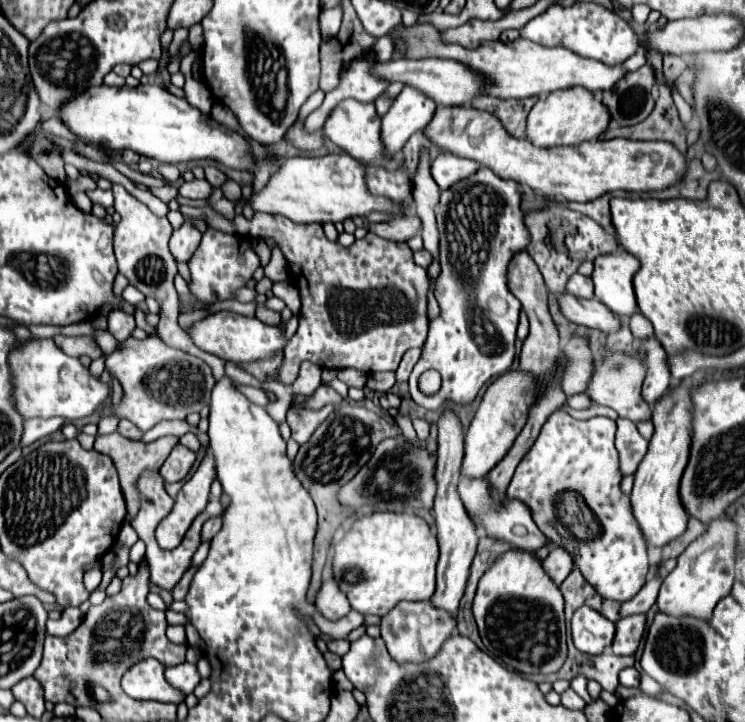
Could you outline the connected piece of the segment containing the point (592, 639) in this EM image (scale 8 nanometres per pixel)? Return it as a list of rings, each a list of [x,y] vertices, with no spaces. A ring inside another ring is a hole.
[[[582,606],[572,616],[572,642],[584,654],[602,654],[614,640],[614,624],[596,610]]]

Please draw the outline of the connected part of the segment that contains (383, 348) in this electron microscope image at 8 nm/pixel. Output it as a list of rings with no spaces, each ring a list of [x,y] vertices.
[[[182,206],[182,214],[194,218],[206,218],[210,228],[220,232],[240,232],[252,238],[270,238],[274,240],[286,262],[288,262],[288,280],[294,280],[300,300],[302,300],[302,320],[298,332],[284,348],[284,366],[280,372],[280,382],[292,384],[298,376],[298,368],[302,360],[312,360],[322,368],[358,368],[366,374],[396,370],[402,354],[410,348],[422,348],[428,334],[428,292],[430,292],[430,276],[428,270],[416,266],[412,262],[412,250],[406,242],[392,242],[368,232],[362,240],[356,240],[352,246],[342,246],[338,242],[326,240],[320,224],[294,224],[286,216],[260,214],[256,212],[252,220],[246,220],[242,214],[228,222],[226,218],[216,218],[216,212],[210,208],[192,208]]]

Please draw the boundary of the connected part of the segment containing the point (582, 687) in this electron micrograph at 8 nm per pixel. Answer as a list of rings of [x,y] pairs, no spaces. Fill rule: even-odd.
[[[578,676],[578,678],[572,680],[572,690],[574,690],[576,694],[580,694],[586,704],[592,704],[592,702],[594,702],[594,700],[590,698],[588,690],[586,690],[586,678],[584,678],[584,676]]]

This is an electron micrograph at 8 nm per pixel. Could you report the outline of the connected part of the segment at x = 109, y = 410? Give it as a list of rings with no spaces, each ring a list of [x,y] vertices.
[[[152,336],[146,340],[128,338],[118,344],[116,350],[106,356],[106,370],[120,382],[124,394],[118,404],[108,400],[102,406],[100,416],[114,416],[118,420],[126,418],[144,432],[160,420],[182,420],[192,412],[200,412],[210,402],[210,392],[216,384],[206,362],[182,350],[170,348],[160,342],[160,338]]]

